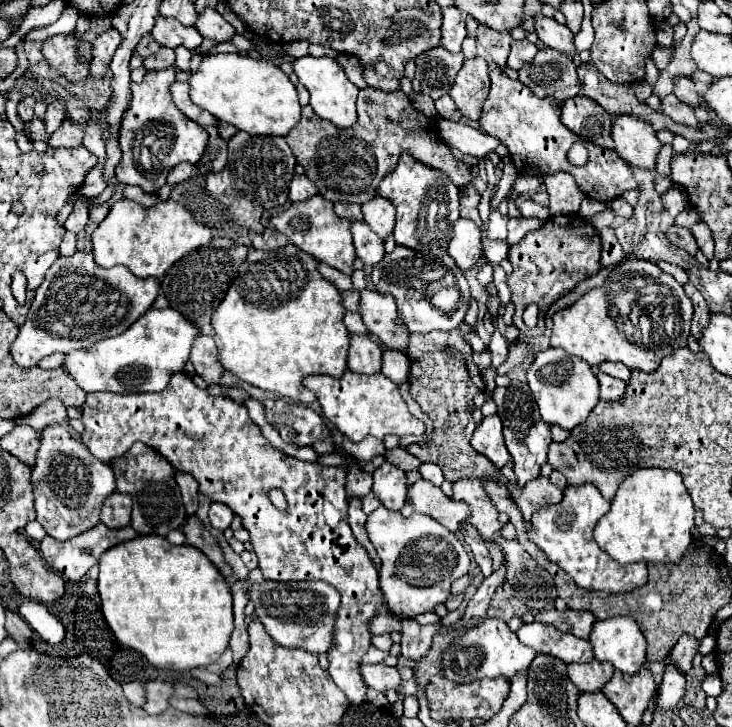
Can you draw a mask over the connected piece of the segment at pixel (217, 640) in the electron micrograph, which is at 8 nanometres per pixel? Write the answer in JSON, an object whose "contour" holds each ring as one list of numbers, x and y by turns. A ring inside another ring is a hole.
{"contour":[[137,536,103,552,98,567,101,610,109,628,123,646,141,652,155,668,191,670,215,662,227,650,233,632,231,592,201,550,189,544,173,546,163,536]]}

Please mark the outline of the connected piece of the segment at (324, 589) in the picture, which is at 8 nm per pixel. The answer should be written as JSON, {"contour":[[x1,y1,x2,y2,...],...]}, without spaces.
{"contour":[[263,580,245,588,255,604,255,614,269,636,283,648,303,648,323,654,333,644,333,624,339,608,339,592,325,582,273,582]]}

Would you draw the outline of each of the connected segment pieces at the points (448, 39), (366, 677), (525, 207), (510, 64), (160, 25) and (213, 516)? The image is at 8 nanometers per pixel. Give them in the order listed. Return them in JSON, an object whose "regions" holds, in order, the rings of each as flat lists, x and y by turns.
{"regions":[[[443,8,443,26,441,26,441,46,449,52,461,52,461,42,467,36,465,18,457,8]],[[383,662,381,664,361,664,359,666,359,672,361,672,361,678,363,682,377,690,377,692,385,692,385,690,397,690,399,684,401,684,401,676,399,676,399,670,397,668,391,668,391,666,385,666]],[[533,200,521,202,521,206,519,206,519,212,521,212,521,216,539,216,541,220,547,220,547,218,549,218,549,212,547,212,547,208,543,208,541,204,535,204]],[[513,40,511,42,511,52,509,52,509,58,507,58,507,68,519,70,535,54,537,54,537,48,529,40]],[[157,16,157,22,149,34,159,46,167,46,167,48,185,46,189,50,195,50,203,42,203,36,199,34,197,28,187,28,179,24,175,18]],[[211,502,209,520,211,520,211,526,213,526,213,528,225,530,225,528,229,528,229,524,231,524,231,520,233,520,233,512,231,512,231,508,225,506,225,504]]]}

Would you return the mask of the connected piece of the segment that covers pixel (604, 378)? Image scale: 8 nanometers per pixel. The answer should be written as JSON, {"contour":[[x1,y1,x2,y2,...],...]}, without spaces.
{"contour":[[597,372,599,384,601,384,601,400,617,400,625,394,625,382,617,380,613,376,607,376,605,372]]}

